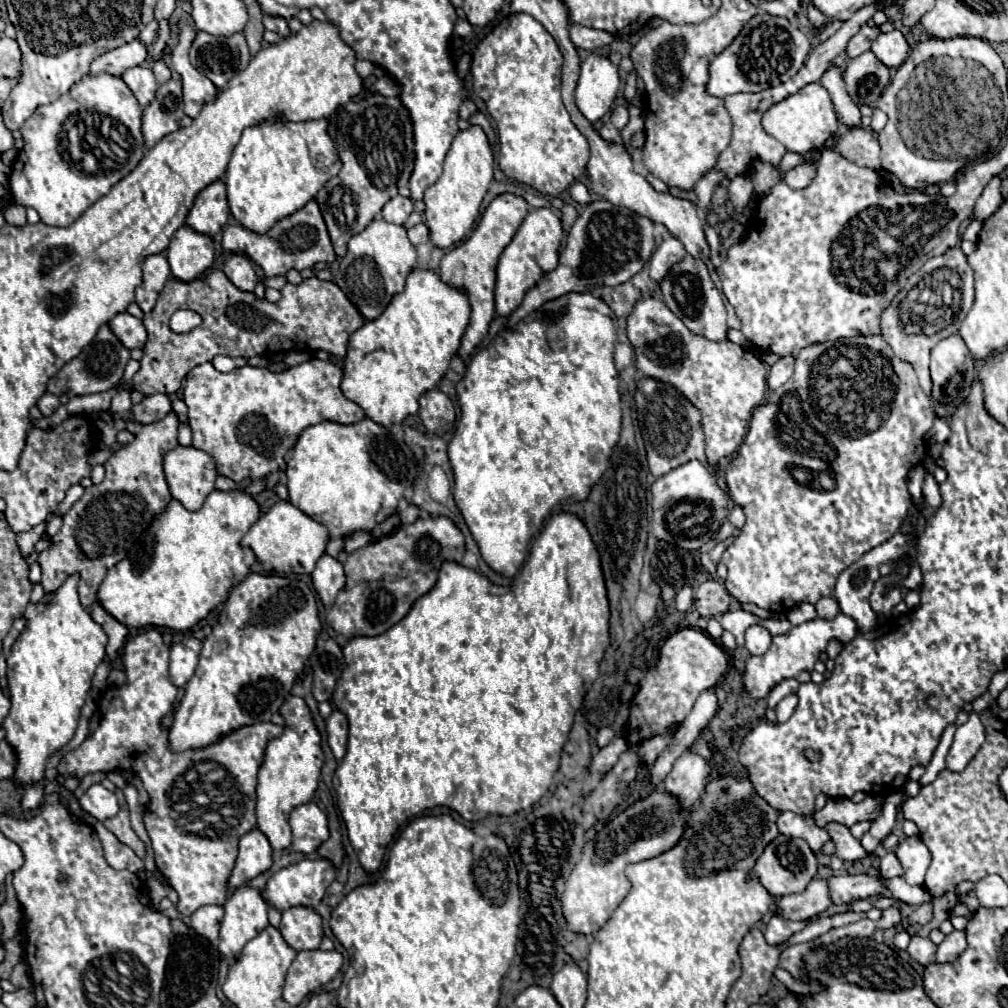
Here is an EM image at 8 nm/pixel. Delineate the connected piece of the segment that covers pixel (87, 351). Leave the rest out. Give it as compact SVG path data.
M107 325L99 327L95 339L81 351L81 355L77 355L75 359L71 359L69 363L65 363L65 367L47 383L47 393L53 395L91 395L91 393L101 393L101 391L109 391L113 387L119 385L119 381L123 379L123 371L127 361L131 359L129 349L111 333L111 329Z

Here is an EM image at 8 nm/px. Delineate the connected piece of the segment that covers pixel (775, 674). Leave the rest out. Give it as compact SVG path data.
M839 613L831 621L811 619L807 623L791 627L787 633L773 637L773 643L771 643L771 647L769 647L769 651L765 655L759 655L759 657L751 655L745 661L745 669L743 669L743 677L741 677L743 689L749 693L749 697L763 699L763 697L769 695L769 691L779 681L783 681L787 677L797 677L805 669L813 671L813 663L819 659L819 653L825 651L829 639L837 637L841 643L849 643L853 639L853 635L857 635L857 625L853 623L853 619L849 619L843 613Z

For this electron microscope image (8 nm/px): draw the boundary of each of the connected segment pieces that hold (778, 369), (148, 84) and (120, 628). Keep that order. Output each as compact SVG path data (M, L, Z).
M785 355L775 365L771 365L769 377L767 377L767 383L769 383L771 391L775 391L777 387L781 387L783 383L789 381L789 377L793 375L793 363L795 363L795 359L791 355Z
M133 67L133 69L125 71L121 75L121 79L129 85L133 95L141 103L141 107L145 107L145 105L149 105L153 101L155 91L157 91L159 85L157 85L151 69L147 69L147 67Z
M97 601L89 607L89 613L91 613L91 617L103 627L103 631L105 631L107 637L109 637L107 657L109 657L109 659L115 659L115 657L119 655L119 651L121 651L125 639L127 639L129 629L127 629L123 623L119 623L115 617L111 617L111 615L101 607L101 603L97 603Z

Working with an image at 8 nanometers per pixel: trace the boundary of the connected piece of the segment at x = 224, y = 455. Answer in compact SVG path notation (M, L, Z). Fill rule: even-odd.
M317 357L279 373L259 367L241 367L229 373L219 373L213 363L201 363L189 371L183 389L183 401L189 407L187 417L193 431L193 447L213 455L217 473L233 479L235 483L241 483L247 477L253 481L267 477L271 471L285 467L287 453L305 427L321 421L357 423L365 417L363 409L341 393L341 377L343 369L339 365L333 361L321 361Z

